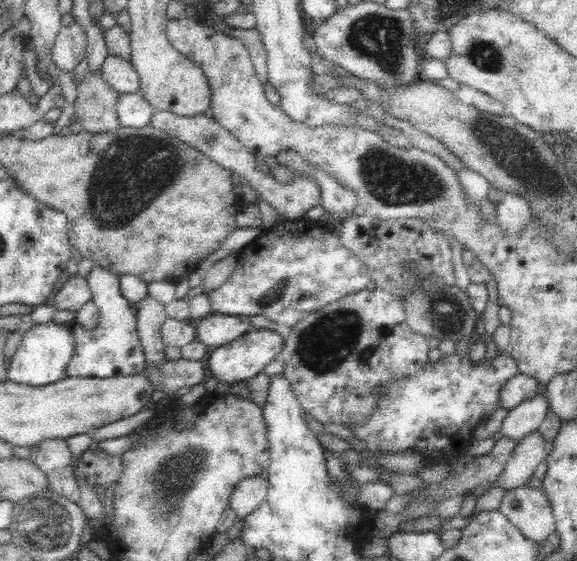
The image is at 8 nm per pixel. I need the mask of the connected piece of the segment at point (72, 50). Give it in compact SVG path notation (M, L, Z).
M74 20L68 25L61 25L51 48L51 58L59 70L72 72L86 56L86 47L86 31Z

